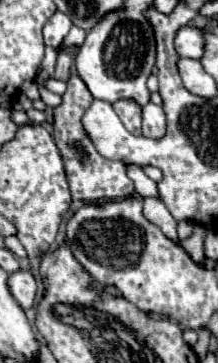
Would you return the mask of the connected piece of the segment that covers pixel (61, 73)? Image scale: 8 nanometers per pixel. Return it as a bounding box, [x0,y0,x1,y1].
[53,47,71,81]

